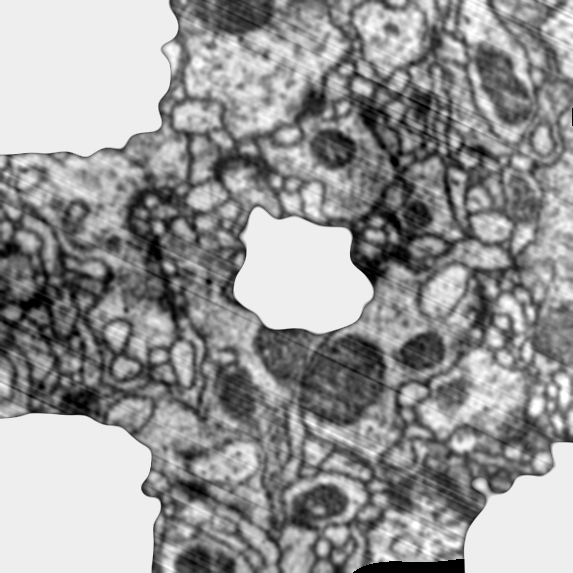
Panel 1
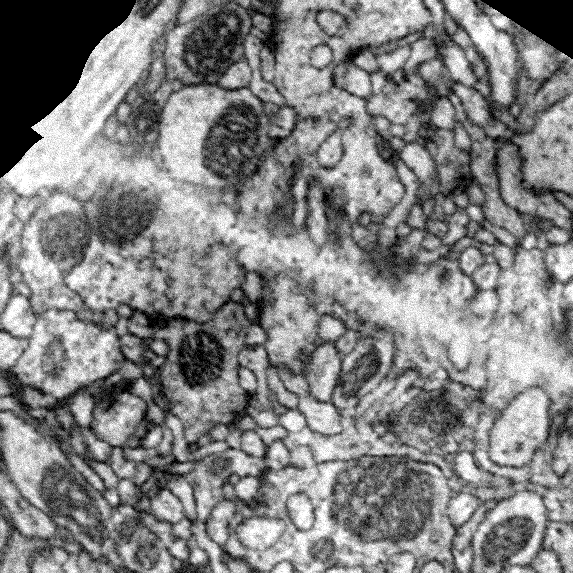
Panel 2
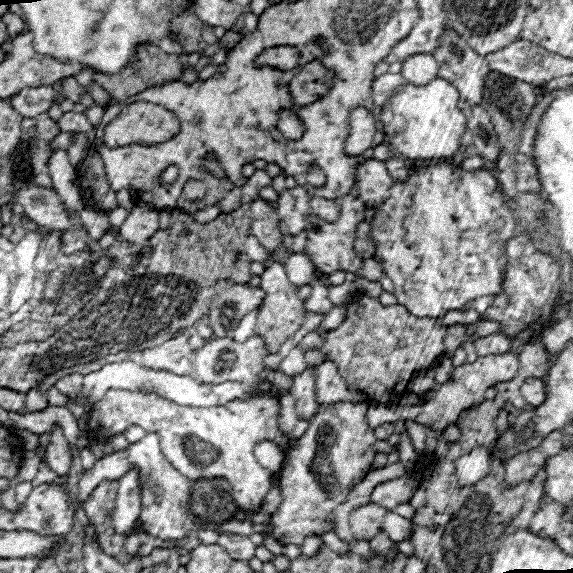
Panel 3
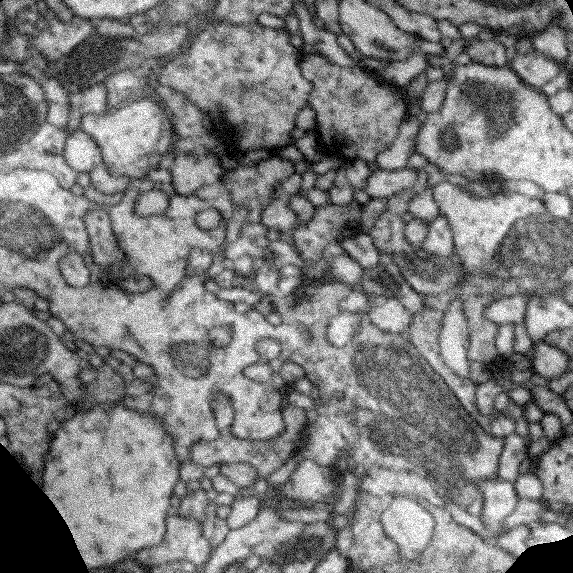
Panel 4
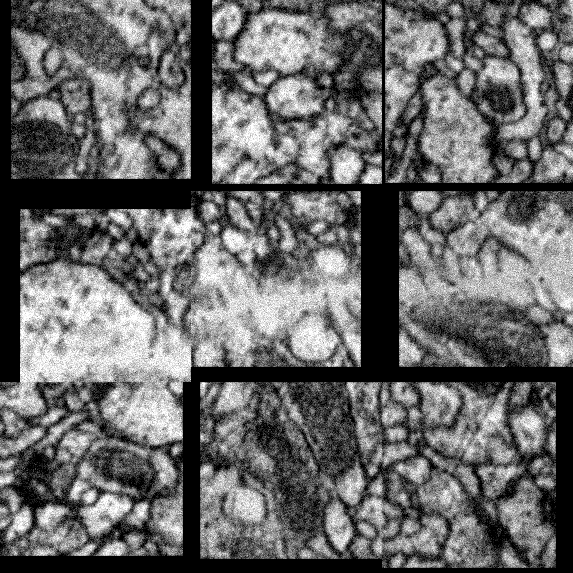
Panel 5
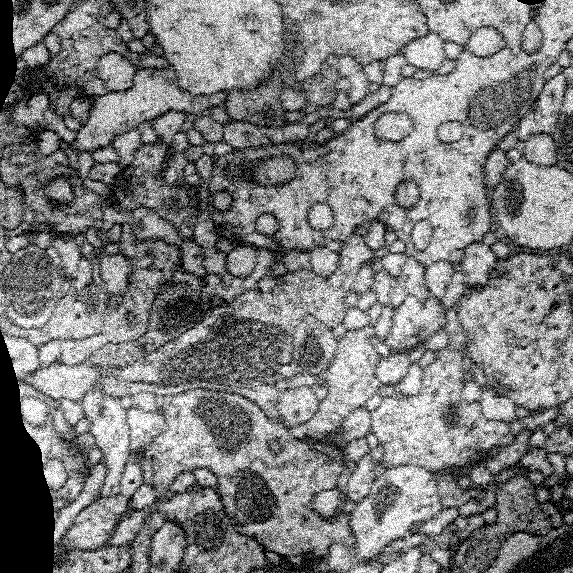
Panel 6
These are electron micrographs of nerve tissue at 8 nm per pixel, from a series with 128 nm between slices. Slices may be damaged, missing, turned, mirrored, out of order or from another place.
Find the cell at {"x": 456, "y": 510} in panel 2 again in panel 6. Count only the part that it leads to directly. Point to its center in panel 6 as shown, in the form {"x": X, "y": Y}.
{"x": 147, "y": 402}

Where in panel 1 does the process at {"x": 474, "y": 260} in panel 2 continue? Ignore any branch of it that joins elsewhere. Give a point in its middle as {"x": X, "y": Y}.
{"x": 69, "y": 364}

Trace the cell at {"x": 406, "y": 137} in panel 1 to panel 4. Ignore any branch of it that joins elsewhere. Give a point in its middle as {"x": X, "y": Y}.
{"x": 324, "y": 43}

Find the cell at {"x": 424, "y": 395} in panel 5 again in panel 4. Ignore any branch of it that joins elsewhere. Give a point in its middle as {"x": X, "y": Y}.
{"x": 545, "y": 314}

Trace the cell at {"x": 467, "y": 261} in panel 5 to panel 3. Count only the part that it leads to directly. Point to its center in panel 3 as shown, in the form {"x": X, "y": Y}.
{"x": 185, "y": 389}

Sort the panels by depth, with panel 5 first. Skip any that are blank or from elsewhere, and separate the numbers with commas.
5, 4, 3, 6, 1, 2

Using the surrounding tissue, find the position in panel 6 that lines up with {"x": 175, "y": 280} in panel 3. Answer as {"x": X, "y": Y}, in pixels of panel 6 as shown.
{"x": 265, "y": 327}

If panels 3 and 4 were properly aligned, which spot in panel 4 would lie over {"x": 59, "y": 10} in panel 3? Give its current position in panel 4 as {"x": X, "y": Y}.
{"x": 120, "y": 524}

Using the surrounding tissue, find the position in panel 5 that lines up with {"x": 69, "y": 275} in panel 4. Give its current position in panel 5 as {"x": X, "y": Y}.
{"x": 120, "y": 113}

